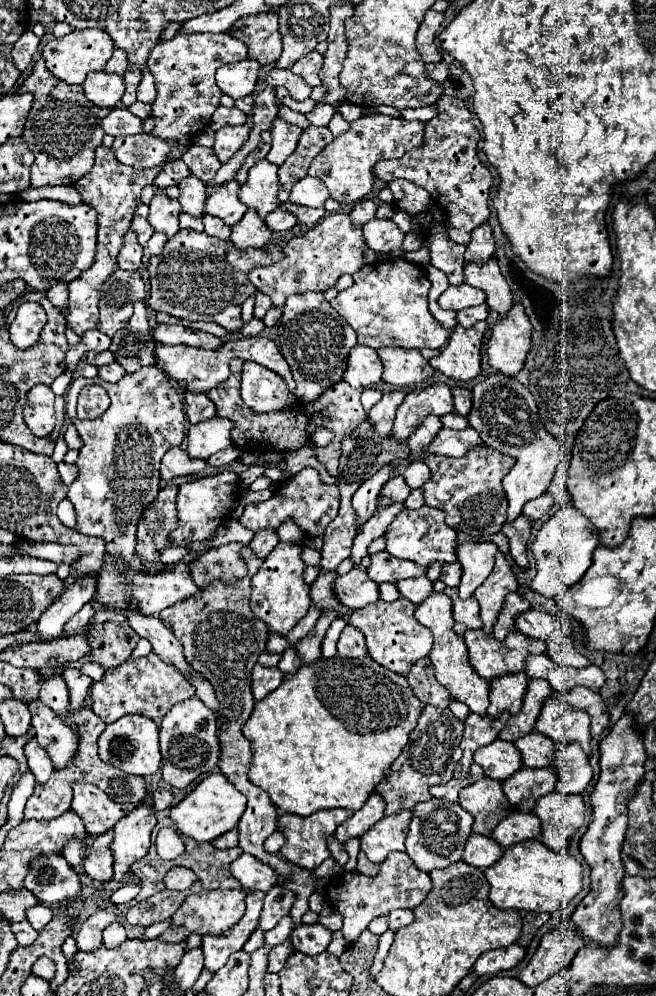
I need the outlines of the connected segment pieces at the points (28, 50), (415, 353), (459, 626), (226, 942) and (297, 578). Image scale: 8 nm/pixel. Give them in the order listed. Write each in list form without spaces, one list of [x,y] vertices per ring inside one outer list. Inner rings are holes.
[[[30,28],[14,44],[12,58],[14,58],[14,64],[20,68],[20,72],[24,72],[32,64],[32,58],[34,58],[34,54],[38,50],[38,44],[40,44],[40,38]]]
[[[388,346],[378,348],[376,354],[384,366],[382,380],[392,386],[414,386],[434,374],[434,368],[428,364],[428,360],[422,358],[420,350]]]
[[[446,588],[444,590],[452,602],[454,602],[454,632],[456,634],[464,634],[468,628],[482,628],[482,620],[480,620],[480,604],[478,600],[472,596],[472,598],[466,598],[466,600],[460,600],[458,596],[458,588]]]
[[[248,892],[246,894],[246,912],[238,924],[234,924],[228,932],[220,936],[204,936],[202,950],[204,950],[204,968],[216,972],[224,966],[230,954],[242,950],[248,936],[258,928],[260,912],[262,912],[264,892]]]
[[[278,542],[278,546],[270,552],[270,556],[264,560],[260,570],[252,578],[250,606],[252,606],[252,612],[268,624],[270,634],[274,632],[288,634],[296,626],[296,622],[304,618],[304,614],[308,612],[312,600],[308,596],[310,586],[302,578],[304,568],[306,564],[302,560],[302,546]]]

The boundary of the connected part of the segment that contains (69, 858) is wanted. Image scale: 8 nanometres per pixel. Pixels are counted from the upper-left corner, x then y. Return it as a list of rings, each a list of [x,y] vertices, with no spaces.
[[[72,838],[72,840],[68,842],[68,846],[62,848],[62,856],[64,856],[66,862],[74,868],[74,866],[82,864],[82,860],[84,860],[84,856],[86,856],[86,848],[88,848],[86,842],[82,842],[82,840],[78,840],[78,838]]]

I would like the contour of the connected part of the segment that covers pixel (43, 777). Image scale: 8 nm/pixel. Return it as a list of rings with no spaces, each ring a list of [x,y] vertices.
[[[34,738],[34,740],[28,740],[28,744],[24,746],[24,754],[26,754],[26,758],[28,758],[30,770],[32,770],[34,776],[36,776],[36,782],[38,782],[38,784],[44,784],[44,782],[50,778],[52,770],[54,770],[50,756],[44,752],[44,748],[38,746],[36,738]]]

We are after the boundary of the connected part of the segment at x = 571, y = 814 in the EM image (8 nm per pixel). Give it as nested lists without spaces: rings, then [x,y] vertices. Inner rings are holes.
[[[554,790],[554,792],[550,792],[548,796],[542,796],[536,802],[534,814],[542,820],[542,842],[556,852],[564,852],[566,842],[584,824],[584,802],[582,802],[580,794],[562,794],[562,792]]]

